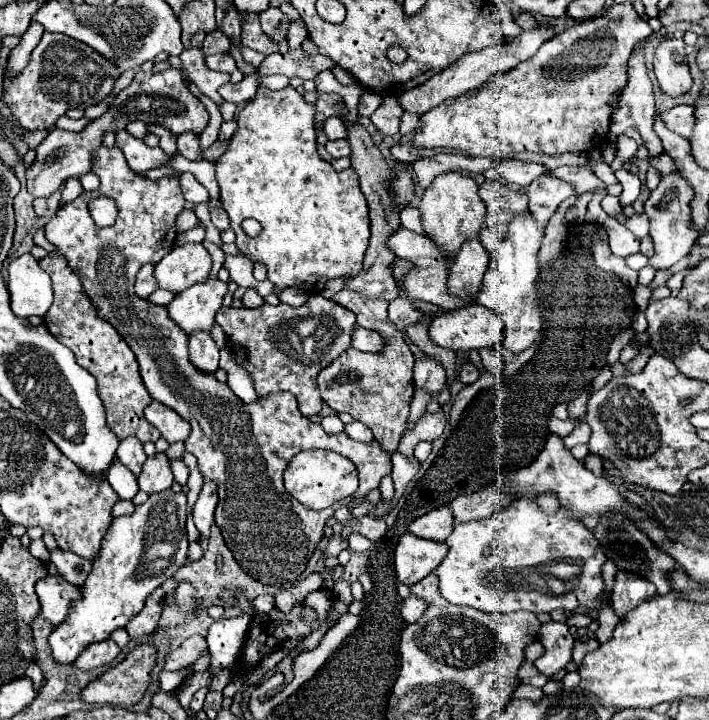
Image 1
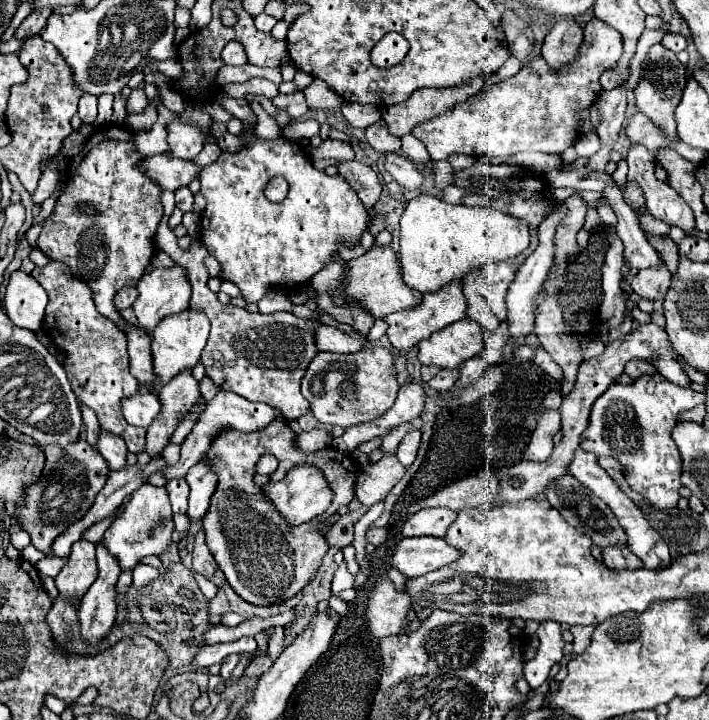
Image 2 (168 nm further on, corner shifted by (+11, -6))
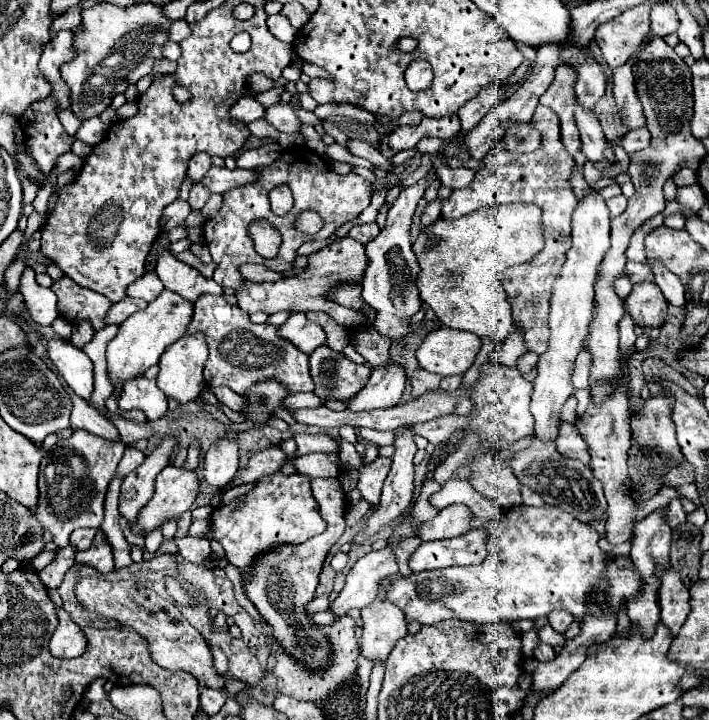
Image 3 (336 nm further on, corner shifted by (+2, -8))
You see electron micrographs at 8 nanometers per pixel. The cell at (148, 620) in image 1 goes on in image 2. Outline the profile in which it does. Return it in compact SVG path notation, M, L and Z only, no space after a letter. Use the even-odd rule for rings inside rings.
M138 565L132 571L132 579L134 579L132 585L134 585L134 589L142 589L142 587L150 585L152 581L156 581L158 577L160 577L160 571L158 569L154 569L150 565Z

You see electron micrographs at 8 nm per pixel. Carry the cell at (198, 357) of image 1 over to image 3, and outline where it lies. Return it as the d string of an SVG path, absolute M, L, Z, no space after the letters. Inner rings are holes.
M165 439L147 459L141 467L137 467L133 473L129 473L121 485L121 499L119 499L119 511L121 515L133 525L139 517L139 511L147 505L147 501L153 495L153 481L157 473L169 463L169 457L175 449L173 439Z

